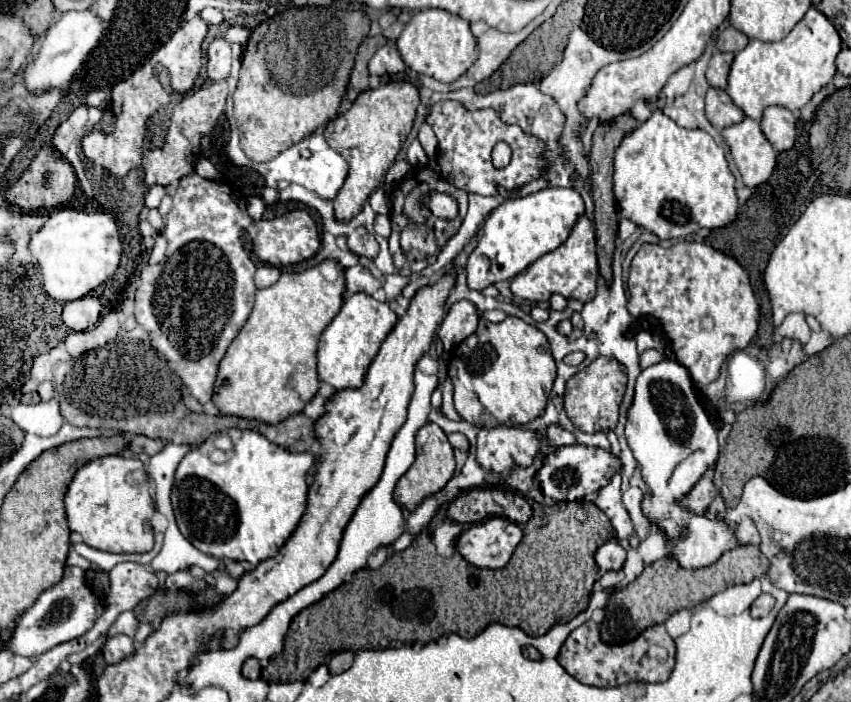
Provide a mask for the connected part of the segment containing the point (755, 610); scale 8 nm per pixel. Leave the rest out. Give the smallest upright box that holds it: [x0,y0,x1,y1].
[750,593,774,617]

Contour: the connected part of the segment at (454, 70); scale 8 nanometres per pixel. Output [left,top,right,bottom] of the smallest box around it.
[396,9,476,83]

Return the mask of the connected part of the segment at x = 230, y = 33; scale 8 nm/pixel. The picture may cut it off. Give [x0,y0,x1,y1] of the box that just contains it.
[222,27,250,45]

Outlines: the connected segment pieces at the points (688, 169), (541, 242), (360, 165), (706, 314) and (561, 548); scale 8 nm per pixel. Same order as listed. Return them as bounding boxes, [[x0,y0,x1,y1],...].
[[614,109,738,239],[466,187,584,291],[324,81,420,223],[628,241,760,389],[294,501,612,673]]

